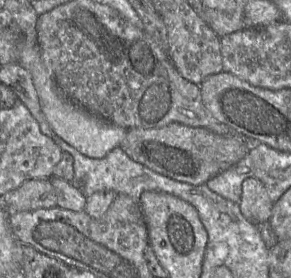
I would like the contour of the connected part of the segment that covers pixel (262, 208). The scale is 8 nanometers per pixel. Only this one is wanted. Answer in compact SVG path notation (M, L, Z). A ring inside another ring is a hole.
M247 178L242 183L241 199L238 205L249 222L260 225L269 220L274 202L259 179Z

